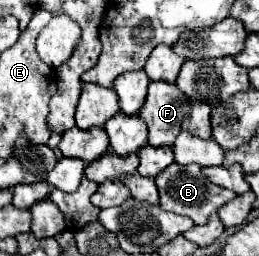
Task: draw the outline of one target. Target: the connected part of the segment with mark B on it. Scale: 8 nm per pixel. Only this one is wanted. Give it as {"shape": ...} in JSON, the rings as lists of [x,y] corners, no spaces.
{"shape":[[[172,163],[168,169],[164,169],[162,173],[156,175],[156,187],[160,191],[160,207],[164,211],[172,211],[172,213],[178,213],[178,215],[186,215],[190,217],[196,225],[204,225],[210,217],[210,213],[218,211],[224,203],[228,203],[230,199],[236,197],[234,191],[228,191],[224,187],[218,187],[214,183],[210,183],[202,171],[202,167],[198,165],[188,165],[188,167],[182,167],[182,165],[176,165]]]}

